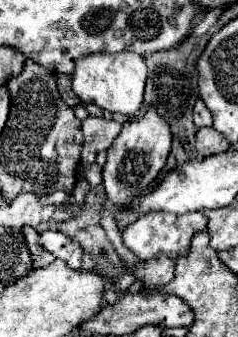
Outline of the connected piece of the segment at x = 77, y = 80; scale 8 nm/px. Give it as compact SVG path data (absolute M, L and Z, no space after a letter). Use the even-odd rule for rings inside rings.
M96 53L80 57L72 73L72 91L84 103L94 103L104 111L132 117L140 105L146 85L146 63L138 53Z

